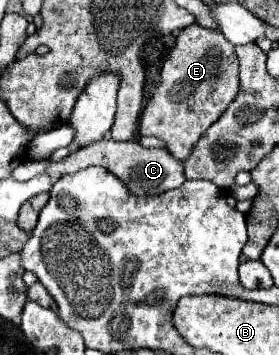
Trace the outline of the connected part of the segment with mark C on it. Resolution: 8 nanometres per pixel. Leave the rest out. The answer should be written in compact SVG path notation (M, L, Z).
M102 139L98 143L86 145L82 149L78 149L76 153L68 155L62 161L52 161L46 169L48 175L66 175L66 173L76 173L88 165L100 165L106 167L108 171L112 171L120 181L126 183L126 187L134 193L134 195L156 195L174 187L180 187L186 179L182 173L182 163L178 159L174 159L166 149L144 149L138 145L138 141L114 141L114 139Z

